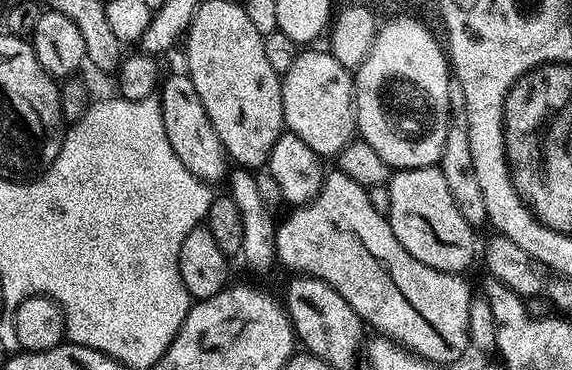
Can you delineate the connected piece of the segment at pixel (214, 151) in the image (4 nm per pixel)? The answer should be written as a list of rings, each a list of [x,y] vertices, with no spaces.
[[[188,72],[173,73],[162,80],[159,85],[159,100],[163,115],[163,131],[167,135],[167,143],[171,143],[171,151],[179,155],[183,167],[191,171],[200,181],[214,183],[226,176],[227,154],[219,135],[215,135],[215,127],[211,127],[211,119],[207,119],[207,111],[203,111],[203,99],[199,99],[199,91],[195,91],[195,83],[191,83]]]

